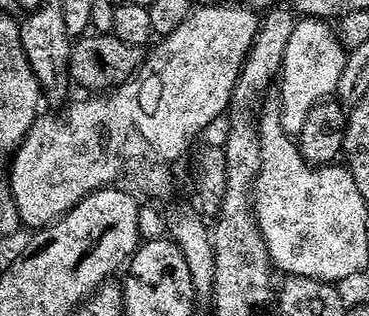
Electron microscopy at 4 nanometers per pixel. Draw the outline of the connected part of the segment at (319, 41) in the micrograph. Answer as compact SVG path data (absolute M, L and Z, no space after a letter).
M309 16L295 21L280 71L283 108L280 122L287 131L301 131L310 117L311 110L319 102L329 99L334 89L336 91L339 89L347 57L347 47L342 45L341 38L329 21Z

